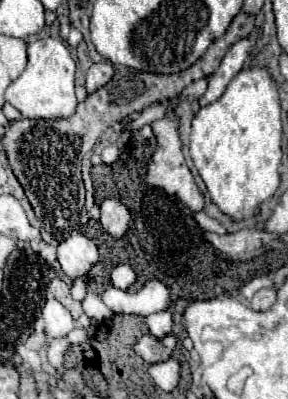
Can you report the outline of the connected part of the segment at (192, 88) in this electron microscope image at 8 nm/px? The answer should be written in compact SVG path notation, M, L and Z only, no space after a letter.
M203 78L201 80L195 81L181 93L183 97L200 97L202 96L208 86L209 78Z

